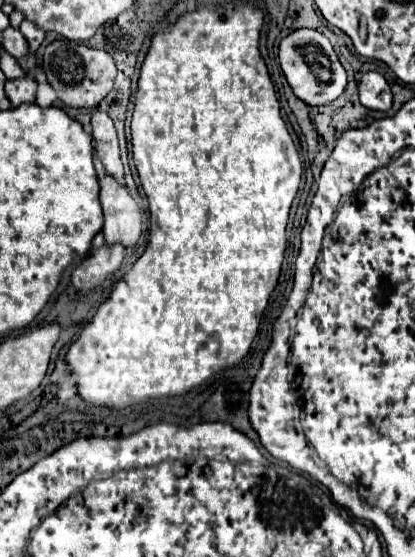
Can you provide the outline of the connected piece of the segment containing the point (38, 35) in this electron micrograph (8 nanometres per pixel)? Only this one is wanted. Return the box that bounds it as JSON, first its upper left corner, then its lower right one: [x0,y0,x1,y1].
[19,20,45,50]

